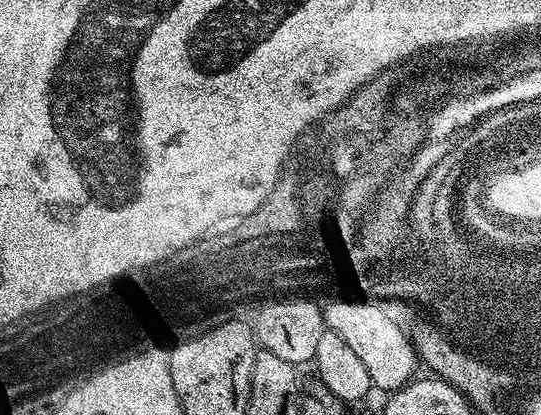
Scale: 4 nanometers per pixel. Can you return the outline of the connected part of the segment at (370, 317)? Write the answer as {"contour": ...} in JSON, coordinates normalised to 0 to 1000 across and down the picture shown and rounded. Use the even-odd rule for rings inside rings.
{"contour":[[[638,716],[627,718],[625,730],[601,733],[599,778],[604,790],[628,812],[665,860],[673,889],[680,889],[680,908],[693,935],[706,947],[738,942],[747,925],[767,911],[765,870],[769,875],[769,836],[762,817],[738,805],[738,790],[721,778],[721,754],[708,757],[688,740],[652,740],[643,735]]]}

